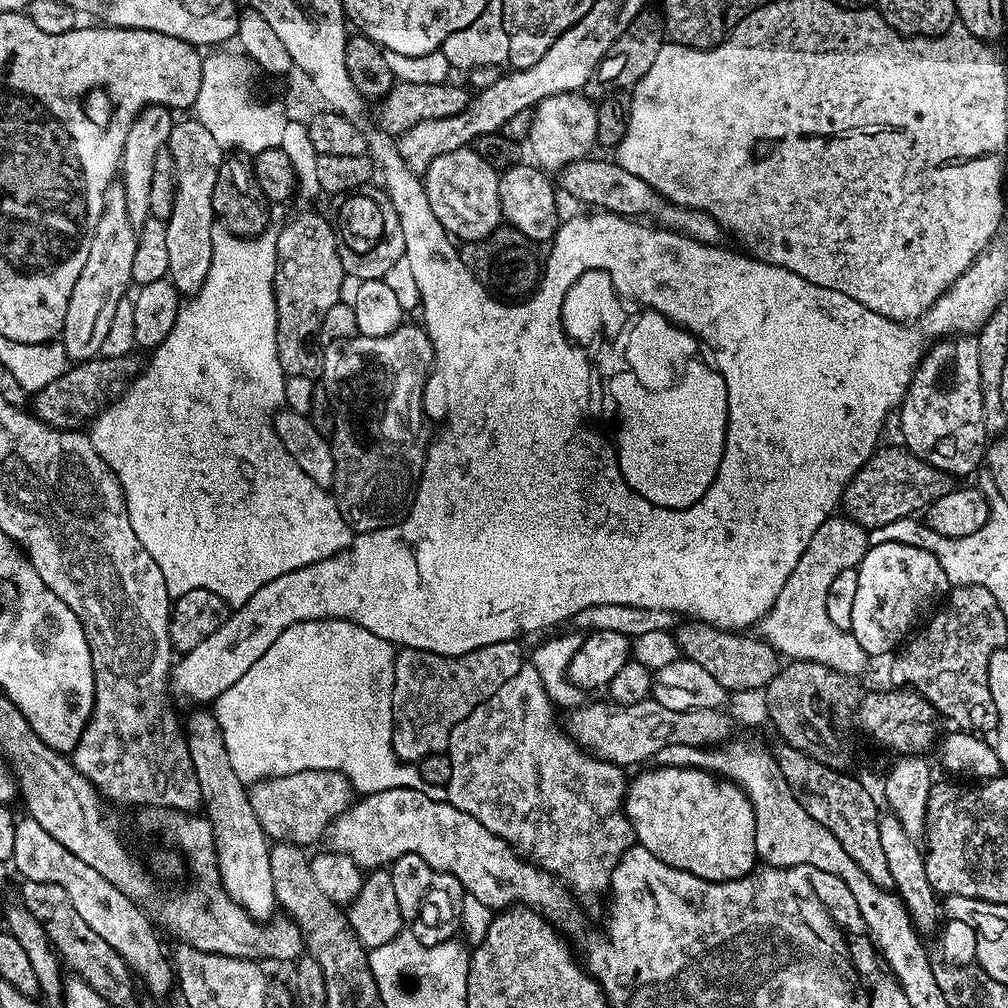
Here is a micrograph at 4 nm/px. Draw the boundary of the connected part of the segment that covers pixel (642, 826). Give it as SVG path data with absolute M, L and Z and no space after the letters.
M700 766L688 768L653 767L649 772L644 772L641 776L634 777L633 780L631 777L630 783L626 788L624 812L628 815L628 821L632 824L632 834L635 843L639 847L650 850L650 854L654 854L654 858L666 862L666 866L674 866L678 870L689 872L703 880L737 880L745 876L748 872L753 871L758 864L758 857L756 855L756 819L754 818L752 804L749 802L748 796L744 793L743 788L731 779L721 778L711 771L709 771L710 773L703 772Z

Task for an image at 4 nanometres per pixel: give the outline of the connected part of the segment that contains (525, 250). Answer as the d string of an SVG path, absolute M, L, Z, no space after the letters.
M501 226L486 238L463 241L458 251L470 274L474 274L477 282L483 284L489 292L500 298L524 298L536 291L542 279L542 252L536 248L539 248L537 241L526 238L526 234L522 234L517 228Z

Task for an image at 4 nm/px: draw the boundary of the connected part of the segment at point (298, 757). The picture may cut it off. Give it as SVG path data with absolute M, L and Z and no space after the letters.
M348 620L315 621L310 630L318 637L316 656L310 658L318 660L318 674L312 676L314 682L304 682L302 678L296 682L290 680L290 684L316 684L318 696L326 696L322 704L318 700L318 704L310 708L312 712L308 712L308 718L306 712L302 712L302 718L296 718L292 726L290 718L284 722L278 714L266 714L264 702L254 700L250 690L242 686L235 686L228 695L222 693L214 702L214 715L234 774L251 786L269 776L290 774L290 770L301 772L306 766L306 770L340 771L360 794L380 792L380 786L388 786L388 790L409 788L424 792L431 800L447 801L447 788L422 782L419 767L397 760L392 748L392 691L397 645Z

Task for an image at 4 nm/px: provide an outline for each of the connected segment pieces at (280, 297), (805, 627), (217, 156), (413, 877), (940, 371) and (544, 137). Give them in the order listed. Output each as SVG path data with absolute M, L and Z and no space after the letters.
M304 212L296 216L276 236L276 341L278 342L278 362L282 362L285 377L319 377L322 372L322 352L318 347L318 333L322 318L330 306L341 303L340 287L346 281L346 273L338 258L336 233L316 212Z
M843 514L829 516L818 530L814 530L814 538L806 546L802 558L798 558L798 566L786 578L786 586L782 586L782 594L774 602L771 610L764 615L758 628L763 639L767 640L781 657L789 661L809 660L822 666L830 666L843 672L849 678L855 678L870 658L858 646L851 632L838 630L834 622L830 622L830 614L826 614L826 590L830 590L830 582L842 574L842 570L859 568L862 558L870 547L869 533L858 522L849 520Z
M194 118L175 121L166 147L174 158L176 171L174 210L170 210L170 218L166 222L166 247L170 258L167 279L171 280L181 297L191 298L202 290L202 282L206 282L206 274L210 274L214 235L212 199L220 164L226 156L218 142L214 142L210 130Z
M410 855L392 861L390 871L394 882L394 894L398 894L400 915L405 921L416 920L421 916L425 926L429 928L427 939L432 942L457 935L460 906L466 893L453 876L437 872L422 858Z
M960 338L952 352L932 352L920 357L920 364L898 409L903 447L930 466L948 473L953 478L968 476L986 460L986 445L990 437L982 414L982 378L978 378L978 342L975 338Z
M583 91L563 92L557 96L547 96L539 100L531 109L532 121L526 141L526 148L532 151L531 159L545 170L559 170L578 162L589 155L591 148L597 147L596 131L598 118L596 104L584 97Z

